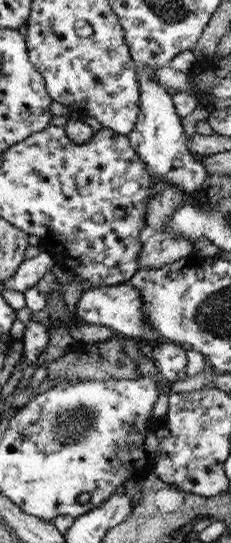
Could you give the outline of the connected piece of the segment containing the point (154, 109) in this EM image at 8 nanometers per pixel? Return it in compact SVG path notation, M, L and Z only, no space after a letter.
M146 65L136 69L140 82L139 114L136 125L127 136L132 149L140 155L140 161L144 161L145 169L151 174L152 180L168 182L179 186L189 195L194 194L200 191L209 174L203 164L196 161L188 151L184 127L181 117L176 113L171 91L154 81L154 70L158 70L158 67L150 69Z

